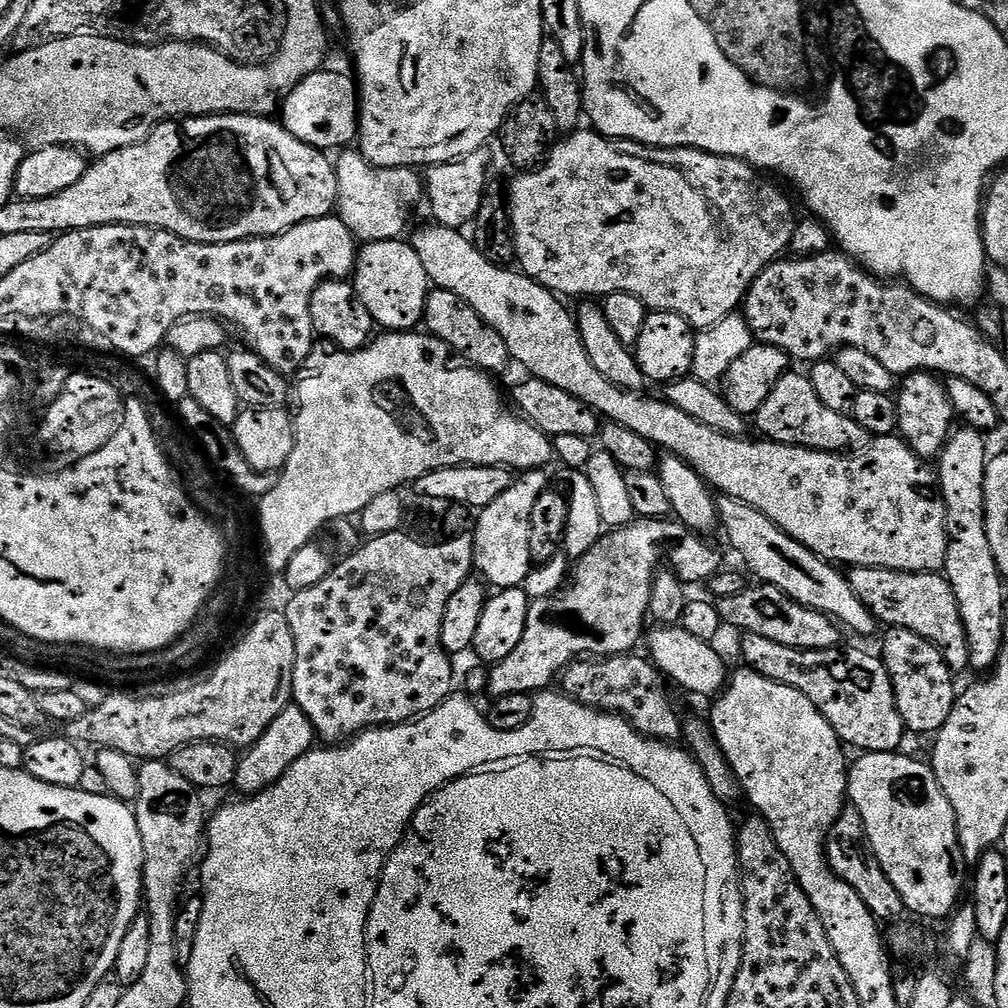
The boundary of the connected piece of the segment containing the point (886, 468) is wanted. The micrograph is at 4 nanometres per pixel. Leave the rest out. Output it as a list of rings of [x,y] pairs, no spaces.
[[[435,222],[429,224],[429,228],[420,228],[410,237],[412,249],[416,251],[418,258],[422,258],[422,266],[426,266],[426,274],[429,281],[436,288],[450,290],[450,294],[458,294],[458,298],[462,298],[462,302],[469,304],[486,323],[494,326],[494,330],[498,330],[498,334],[502,334],[502,342],[506,342],[509,357],[522,362],[535,379],[550,382],[550,386],[558,386],[558,390],[566,390],[566,394],[574,394],[582,402],[586,402],[586,406],[594,409],[597,416],[603,418],[605,421],[617,424],[618,426],[626,426],[626,430],[630,430],[634,434],[646,438],[651,444],[655,444],[657,449],[682,458],[704,479],[704,483],[708,485],[709,489],[715,490],[720,496],[729,496],[738,502],[746,502],[746,506],[754,506],[754,510],[766,514],[766,518],[770,518],[770,522],[774,522],[782,531],[790,534],[790,538],[802,542],[802,546],[806,546],[811,552],[818,554],[824,560],[837,566],[851,566],[854,568],[858,566],[870,566],[871,568],[885,568],[886,570],[898,570],[899,572],[940,572],[943,569],[946,562],[948,535],[946,534],[946,506],[944,505],[944,499],[940,497],[938,491],[938,476],[933,469],[931,472],[924,465],[927,464],[925,457],[916,455],[916,452],[905,440],[900,439],[899,435],[893,434],[891,436],[875,437],[869,443],[867,449],[859,454],[815,452],[812,448],[795,448],[789,444],[775,444],[774,441],[763,438],[748,440],[749,438],[727,436],[718,430],[710,430],[710,426],[702,426],[702,422],[698,422],[698,418],[690,418],[690,414],[682,414],[682,410],[678,410],[675,406],[669,404],[667,399],[651,400],[648,394],[641,395],[638,392],[625,392],[624,389],[611,384],[606,378],[602,378],[602,374],[598,374],[598,370],[594,370],[594,365],[590,363],[590,358],[586,358],[586,346],[582,346],[582,338],[578,334],[575,315],[570,311],[570,308],[568,312],[567,306],[564,305],[567,303],[563,299],[558,298],[557,293],[551,292],[550,289],[542,286],[536,280],[531,280],[530,277],[524,275],[523,271],[515,270],[516,272],[511,272],[513,270],[511,267],[493,264],[488,256],[478,254],[475,243],[469,237],[467,240],[463,236],[465,234],[463,231],[455,228],[444,228]]]

